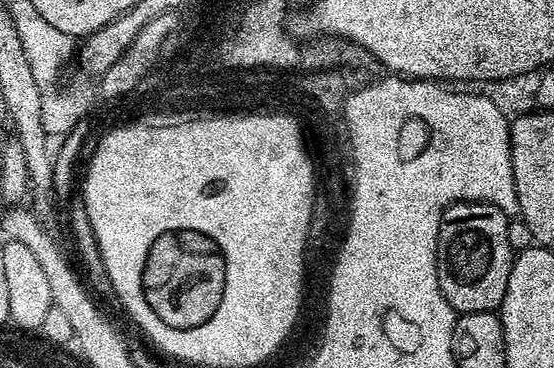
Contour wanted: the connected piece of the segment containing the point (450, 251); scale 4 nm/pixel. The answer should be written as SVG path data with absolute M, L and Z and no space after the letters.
M458 202L445 209L437 239L437 277L441 293L454 312L497 312L500 309L515 255L508 245L510 221L506 209L493 204Z

